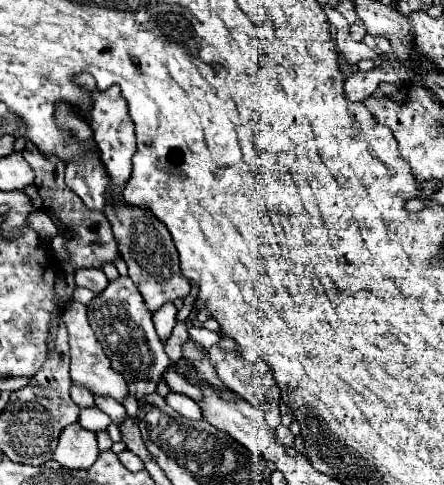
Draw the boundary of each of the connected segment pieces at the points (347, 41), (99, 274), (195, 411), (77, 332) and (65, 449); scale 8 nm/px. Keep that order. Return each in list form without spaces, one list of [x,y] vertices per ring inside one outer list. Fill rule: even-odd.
[[[323,7],[325,15],[327,15],[327,21],[331,25],[335,25],[337,29],[337,37],[335,37],[335,43],[337,43],[337,51],[341,53],[341,57],[347,61],[347,63],[359,63],[361,59],[377,59],[377,53],[367,47],[365,43],[357,43],[351,39],[349,35],[349,23],[347,19],[343,19],[343,15],[339,15],[333,7]]]
[[[79,269],[75,271],[75,285],[91,289],[93,293],[101,293],[109,281],[101,269]]]
[[[169,393],[167,397],[165,397],[165,401],[167,401],[167,405],[169,407],[173,407],[175,411],[179,411],[181,415],[185,415],[187,419],[201,419],[203,415],[201,415],[201,409],[199,409],[199,405],[191,399],[191,397],[187,397],[187,395],[179,395],[179,393]]]
[[[71,301],[67,311],[63,313],[65,327],[69,331],[69,347],[71,347],[71,381],[77,387],[89,389],[95,397],[113,397],[115,401],[123,403],[123,399],[129,395],[129,387],[123,381],[123,375],[119,375],[113,367],[111,361],[105,357],[103,347],[99,345],[93,329],[87,323],[87,307],[83,303]]]
[[[71,423],[63,435],[59,435],[59,445],[53,451],[53,459],[67,469],[89,469],[97,461],[97,437],[79,423]]]

